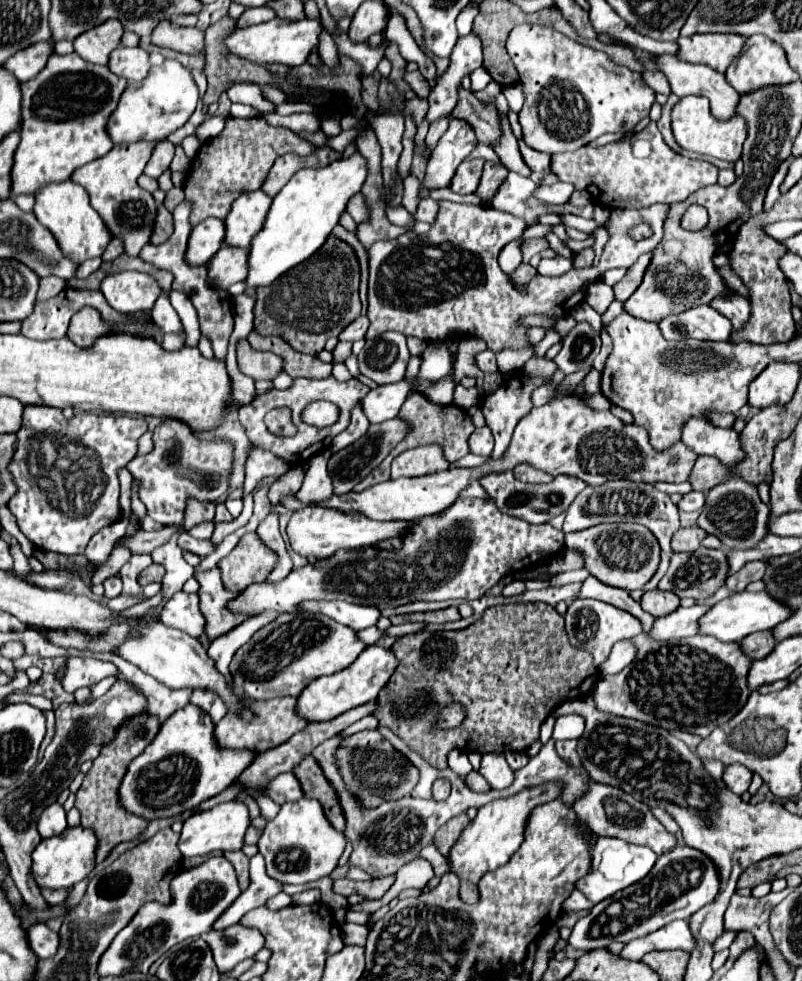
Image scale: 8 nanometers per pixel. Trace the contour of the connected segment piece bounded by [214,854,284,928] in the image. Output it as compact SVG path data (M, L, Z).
M262 854L252 856L250 858L250 886L248 886L248 890L244 890L240 894L240 898L236 898L236 902L220 916L220 920L216 922L214 928L228 928L232 924L238 924L246 912L250 912L258 906L264 906L266 900L280 894L282 888L284 888L282 882L278 882L266 874Z

